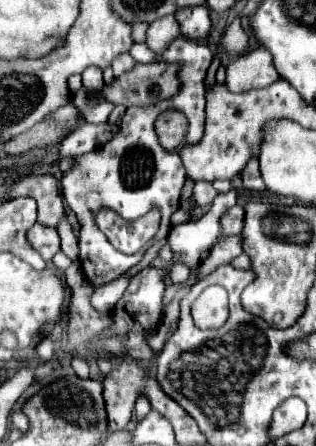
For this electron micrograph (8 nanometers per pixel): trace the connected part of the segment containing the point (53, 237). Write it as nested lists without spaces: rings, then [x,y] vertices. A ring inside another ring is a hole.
[[[36,223],[28,233],[30,245],[44,257],[44,261],[50,261],[60,251],[60,235],[52,227],[44,227]]]

